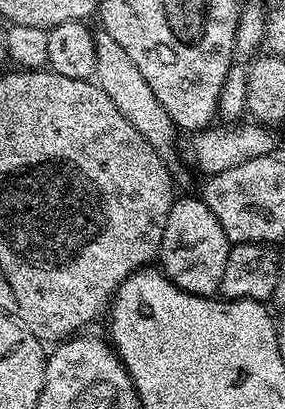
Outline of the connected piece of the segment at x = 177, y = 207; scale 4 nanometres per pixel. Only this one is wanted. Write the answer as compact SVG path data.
M179 196L175 200L172 211L168 211L168 223L164 223L164 239L158 248L156 261L162 274L176 287L180 287L186 293L191 293L197 297L214 297L222 288L224 263L228 263L231 244L224 235L224 227L220 227L220 219L216 219L216 215L212 215L212 211L208 211L201 196Z

